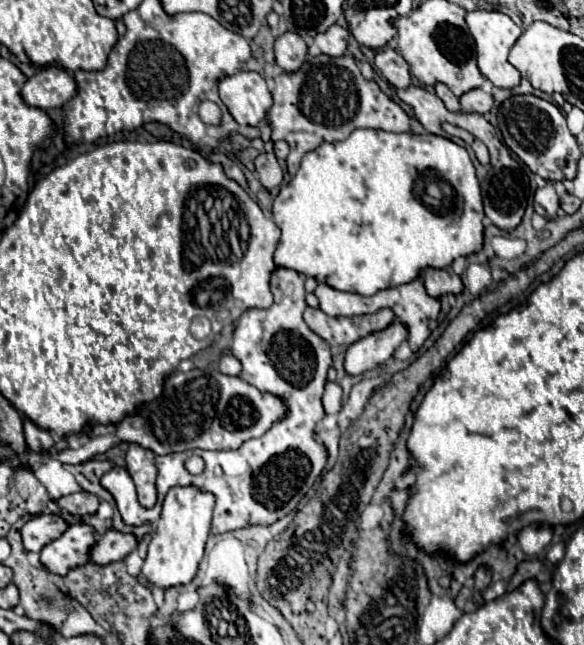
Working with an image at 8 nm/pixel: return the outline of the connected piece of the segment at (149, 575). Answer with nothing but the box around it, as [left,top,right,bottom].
[142,487,214,591]

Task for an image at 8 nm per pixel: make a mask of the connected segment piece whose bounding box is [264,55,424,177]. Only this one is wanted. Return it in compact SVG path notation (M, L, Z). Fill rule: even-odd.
M318 55L318 57L308 57L308 61L302 65L300 71L296 73L282 73L276 77L276 87L272 91L274 105L266 113L266 123L272 127L272 139L284 139L290 145L290 155L288 155L288 173L290 177L296 175L302 157L308 151L314 151L320 147L324 141L340 141L348 137L354 129L382 129L382 131L392 131L392 133L424 133L424 127L408 117L398 103L394 103L390 97L386 97L374 81L366 81L360 75L360 67L356 61L348 55L338 57L332 61L332 57Z

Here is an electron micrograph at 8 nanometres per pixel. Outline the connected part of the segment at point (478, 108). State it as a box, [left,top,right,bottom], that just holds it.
[460,89,494,115]

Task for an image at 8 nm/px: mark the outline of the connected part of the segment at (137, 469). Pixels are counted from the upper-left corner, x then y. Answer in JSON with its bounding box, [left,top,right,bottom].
[126,443,157,508]

